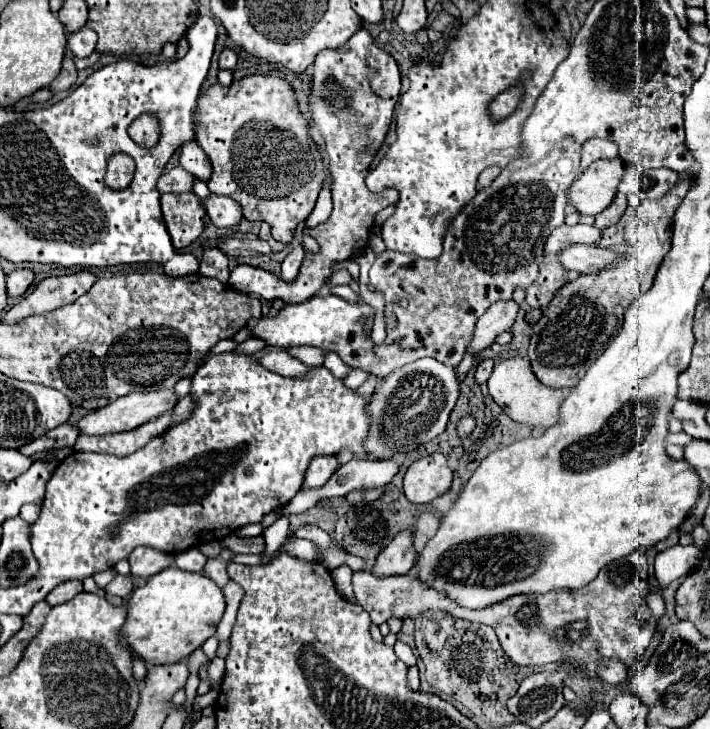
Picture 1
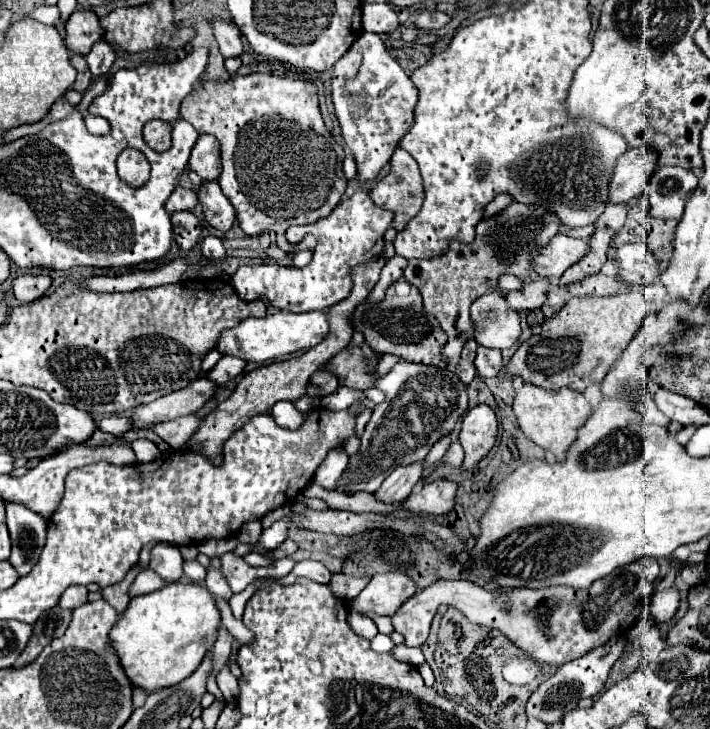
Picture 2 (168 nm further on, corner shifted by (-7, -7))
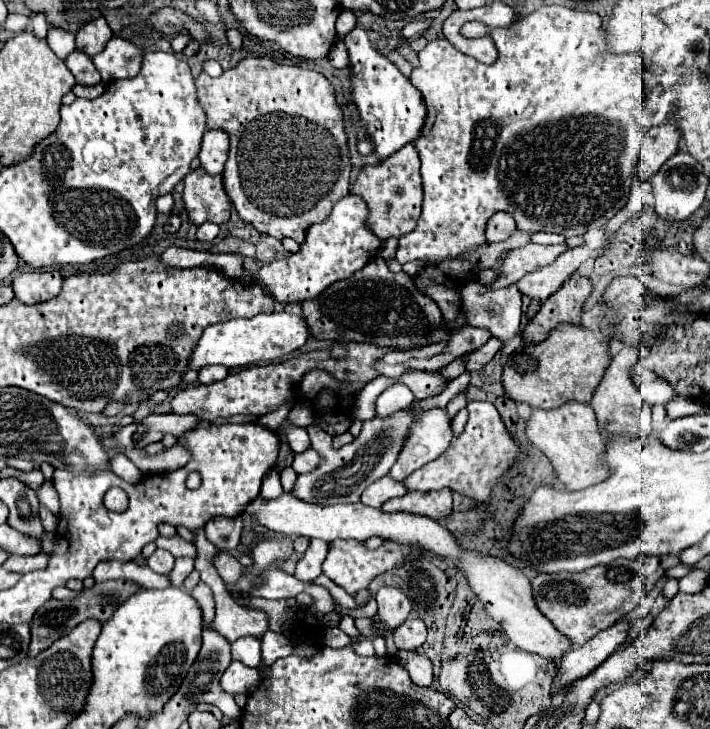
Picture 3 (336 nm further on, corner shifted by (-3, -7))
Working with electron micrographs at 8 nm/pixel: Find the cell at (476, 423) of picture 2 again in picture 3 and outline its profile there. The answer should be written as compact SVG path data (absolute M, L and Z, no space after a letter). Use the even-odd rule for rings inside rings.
M468 402L466 408L470 412L470 418L466 422L464 432L460 434L460 438L454 438L450 448L440 458L428 462L426 466L422 466L420 470L416 470L414 474L410 474L404 480L404 484L410 492L414 492L414 490L428 492L428 490L450 488L450 490L456 490L456 492L466 494L480 502L480 500L488 498L492 486L498 482L498 478L504 474L504 470L508 466L512 466L512 462L520 450L514 444L512 436L506 432L504 422L502 422L498 410L494 408L494 404Z

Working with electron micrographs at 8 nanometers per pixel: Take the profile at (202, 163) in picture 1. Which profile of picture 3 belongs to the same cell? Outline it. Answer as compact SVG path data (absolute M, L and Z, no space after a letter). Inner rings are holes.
M208 130L202 138L202 148L198 154L200 166L208 174L220 174L228 158L228 134L224 130Z

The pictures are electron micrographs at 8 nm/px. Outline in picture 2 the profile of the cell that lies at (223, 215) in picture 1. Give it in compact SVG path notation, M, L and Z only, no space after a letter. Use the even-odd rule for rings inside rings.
M204 180L200 184L200 188L196 190L196 194L198 194L198 204L202 206L204 220L212 228L216 228L220 232L228 232L236 220L236 210L230 204L230 200L222 194L220 184L216 180L214 182Z

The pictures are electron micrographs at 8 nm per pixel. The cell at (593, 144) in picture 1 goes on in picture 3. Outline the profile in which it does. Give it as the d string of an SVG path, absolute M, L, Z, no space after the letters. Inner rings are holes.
M540 6L526 16L518 16L506 28L490 28L480 22L468 22L463 26L462 34L466 38L490 36L496 44L498 58L494 64L480 64L474 58L462 54L446 38L432 40L418 52L420 66L412 70L410 82L422 92L422 98L426 104L426 122L424 122L420 136L414 140L414 148L418 150L420 164L422 164L420 174L422 174L422 188L424 188L424 206L422 206L422 216L418 220L418 226L410 234L400 238L396 260L400 264L414 262L414 260L440 262L442 258L458 256L462 254L462 250L468 250L470 246L478 246L484 242L482 238L484 238L486 220L498 210L512 214L520 230L532 230L532 232L558 232L564 236L578 236L578 234L584 234L588 228L604 226L628 200L630 186L634 182L632 170L638 160L638 150L642 150L644 134L638 122L634 120L634 110L640 108L644 102L644 80L640 74L642 58L638 54L622 54L622 56L606 54L604 52L606 34L602 30L600 16L588 10L576 10L576 8L566 8L566 6ZM502 150L504 150L504 190L502 190L502 178L500 178Z

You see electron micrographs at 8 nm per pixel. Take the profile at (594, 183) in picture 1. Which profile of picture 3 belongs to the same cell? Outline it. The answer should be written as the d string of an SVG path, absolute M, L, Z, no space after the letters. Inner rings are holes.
M664 124L658 128L652 128L648 132L648 140L642 148L642 154L636 162L636 178L638 180L650 180L658 168L676 154L676 146L680 140L680 132L672 124Z

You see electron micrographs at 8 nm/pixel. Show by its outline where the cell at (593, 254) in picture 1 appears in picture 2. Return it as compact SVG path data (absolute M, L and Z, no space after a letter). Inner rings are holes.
M626 244L618 248L618 276L634 286L650 286L664 272L662 262L644 244Z

